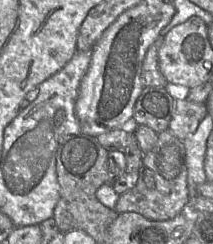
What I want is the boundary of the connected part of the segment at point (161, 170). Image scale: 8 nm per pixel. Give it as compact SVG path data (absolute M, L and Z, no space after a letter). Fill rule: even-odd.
M169 129L157 133L157 141L142 157L142 166L138 170L139 177L136 185L119 195L115 210L138 213L150 220L169 220L183 211L189 201L187 185L186 150L183 140L176 137ZM151 175L155 180L155 187L149 189L144 182L144 176Z

